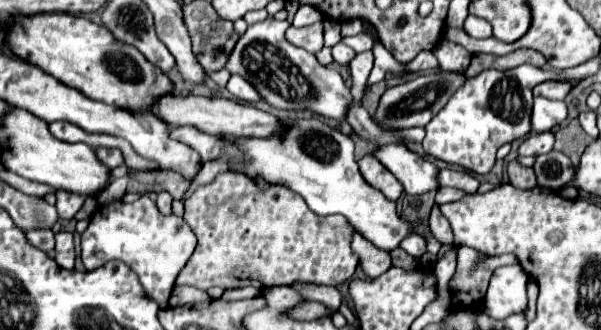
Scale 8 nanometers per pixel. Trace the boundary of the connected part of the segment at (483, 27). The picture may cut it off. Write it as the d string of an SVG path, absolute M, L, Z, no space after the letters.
M468 16L466 18L464 30L472 38L488 38L488 36L492 36L492 26L484 18L476 18L476 16Z

